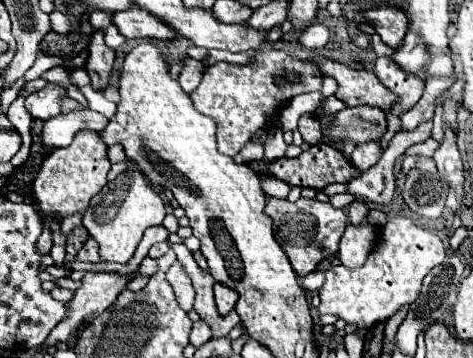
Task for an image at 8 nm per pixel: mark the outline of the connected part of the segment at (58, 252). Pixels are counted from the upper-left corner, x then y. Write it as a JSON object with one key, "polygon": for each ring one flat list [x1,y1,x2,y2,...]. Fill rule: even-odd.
{"polygon":[[52,221,52,229,54,229,54,247,50,257,54,259,54,263,60,267,64,263,64,237,60,235,60,223]]}

